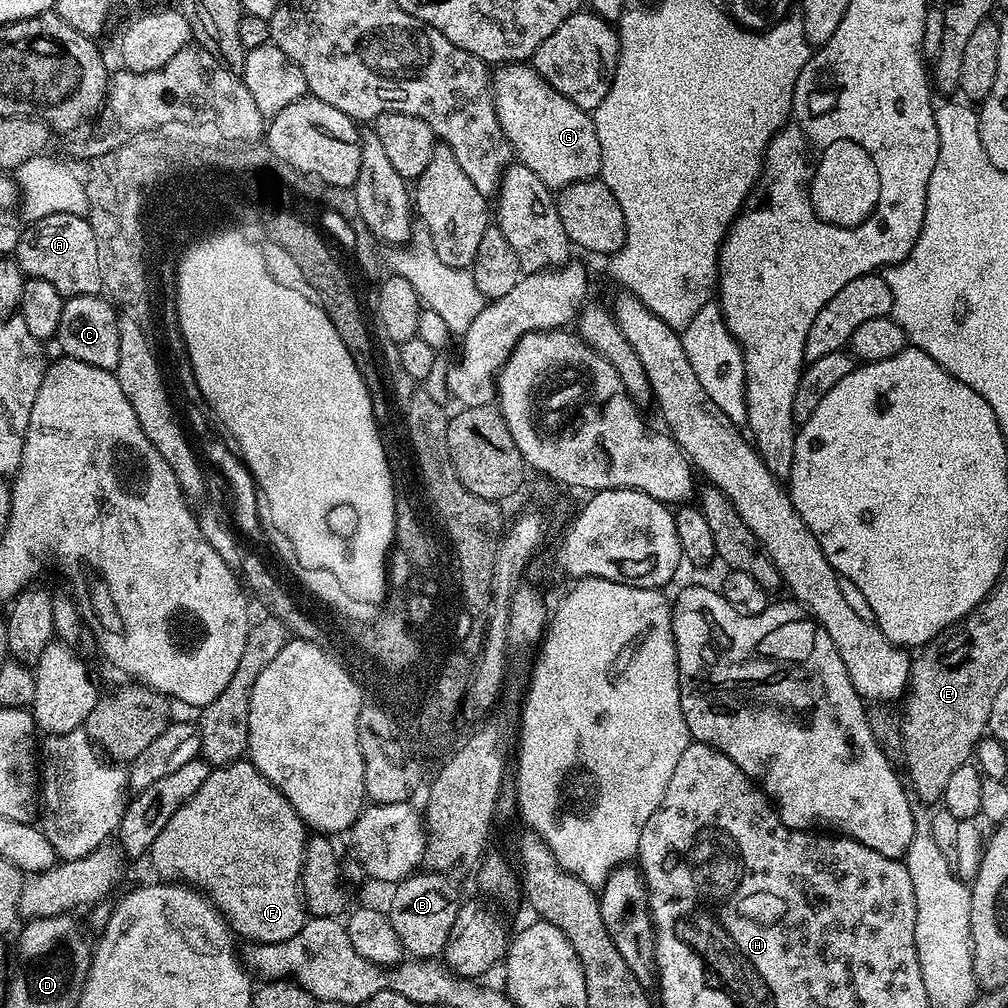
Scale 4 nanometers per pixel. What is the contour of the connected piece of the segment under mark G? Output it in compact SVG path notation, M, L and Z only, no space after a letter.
M524 62L497 67L490 76L490 91L498 114L498 122L510 142L513 153L518 157L519 163L528 167L529 173L539 183L553 190L559 190L574 182L599 177L600 147L591 115L585 109L574 106L570 98L558 94L558 90L549 86L536 73L535 68Z

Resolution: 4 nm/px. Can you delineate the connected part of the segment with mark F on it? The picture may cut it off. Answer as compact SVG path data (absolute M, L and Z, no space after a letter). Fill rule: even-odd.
M241 758L232 764L213 767L209 771L206 782L202 782L202 786L198 786L198 790L181 806L178 814L174 814L174 818L170 818L170 822L166 822L162 834L158 834L158 838L154 838L150 859L152 859L152 868L160 875L157 877L161 881L179 882L195 888L197 892L203 892L241 941L244 939L248 940L244 942L252 944L273 944L294 938L294 934L298 934L298 930L302 930L306 919L306 905L302 895L302 877L304 875L304 853L308 851L309 835L310 832L304 820L294 810L294 806L290 806L288 799L257 770L251 760Z

